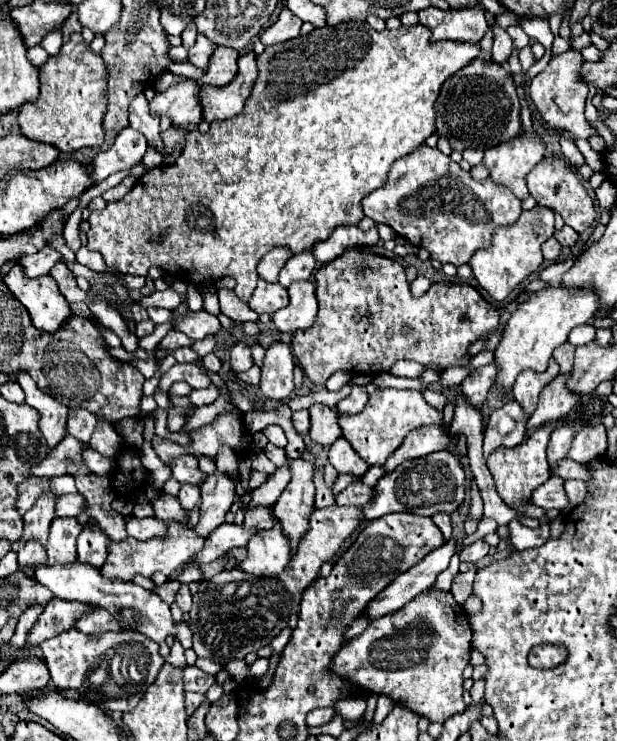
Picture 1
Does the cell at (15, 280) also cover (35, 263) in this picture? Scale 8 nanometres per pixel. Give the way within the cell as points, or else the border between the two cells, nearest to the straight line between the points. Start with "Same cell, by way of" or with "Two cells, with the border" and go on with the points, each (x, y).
Two cells, with the border (19, 263), (20, 266), (22, 266), (23, 273), (27, 275), (28, 278), (34, 279), (39, 278), (40, 276), (49, 275)

